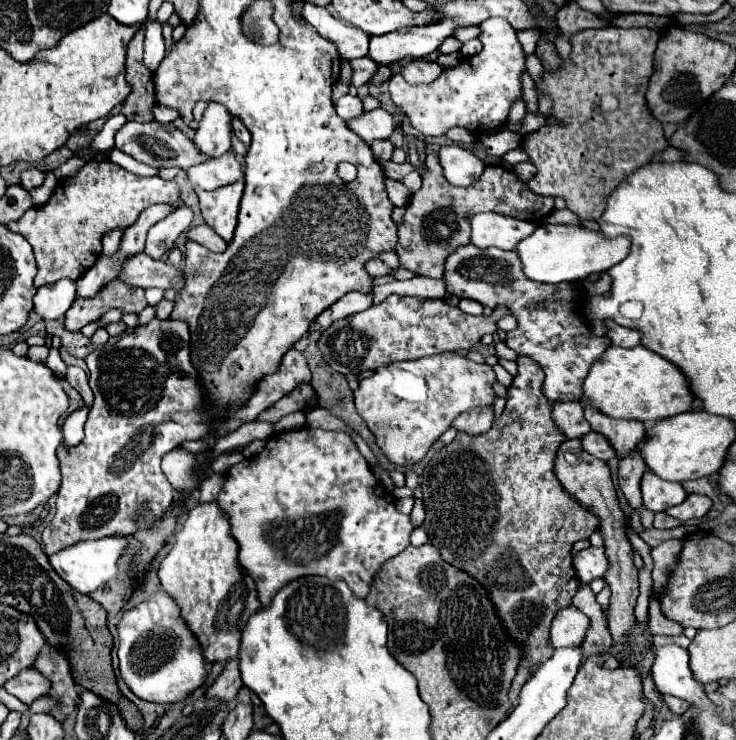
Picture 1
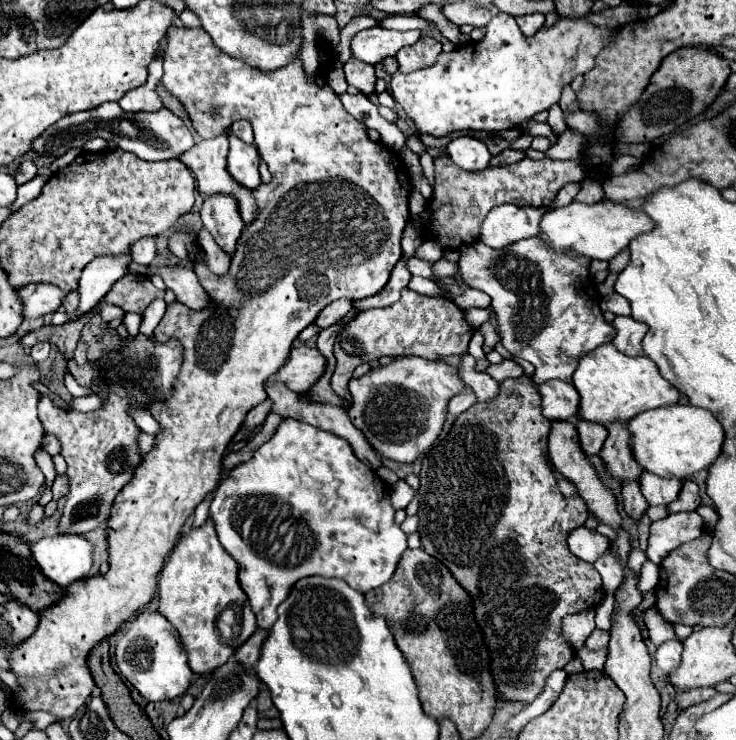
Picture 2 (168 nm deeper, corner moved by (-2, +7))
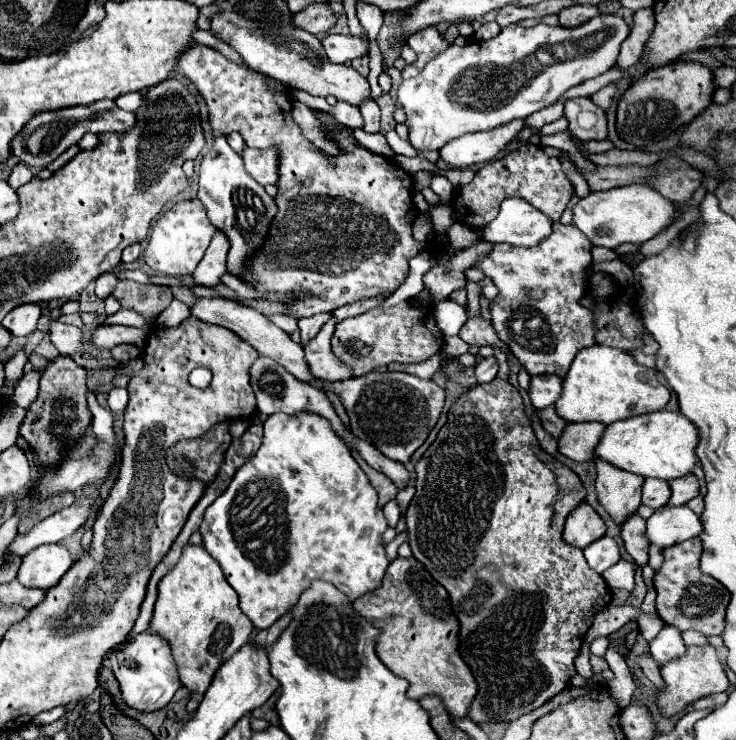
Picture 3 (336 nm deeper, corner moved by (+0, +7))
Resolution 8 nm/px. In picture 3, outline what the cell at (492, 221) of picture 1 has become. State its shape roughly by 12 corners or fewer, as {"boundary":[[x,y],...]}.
{"boundary":[[521,198],[503,200],[483,240],[535,246],[551,220]]}

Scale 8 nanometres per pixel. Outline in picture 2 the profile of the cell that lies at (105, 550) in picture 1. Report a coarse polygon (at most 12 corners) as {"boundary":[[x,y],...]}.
{"boundary":[[83,536],[31,544],[43,576],[67,588],[91,576]]}

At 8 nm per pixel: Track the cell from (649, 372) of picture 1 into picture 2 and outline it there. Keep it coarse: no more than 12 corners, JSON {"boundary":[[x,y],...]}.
{"boundary":[[603,344],[579,360],[579,418],[627,422],[677,404],[651,358]]}

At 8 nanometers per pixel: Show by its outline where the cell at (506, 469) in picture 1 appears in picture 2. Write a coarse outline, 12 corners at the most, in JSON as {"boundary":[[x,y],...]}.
{"boundary":[[527,376],[421,464],[419,536],[473,596],[499,700],[573,660],[601,576]]}

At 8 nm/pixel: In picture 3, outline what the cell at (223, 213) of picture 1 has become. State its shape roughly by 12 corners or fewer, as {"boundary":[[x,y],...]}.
{"boundary":[[215,230],[193,272],[203,286],[219,284],[227,272],[229,238]]}

